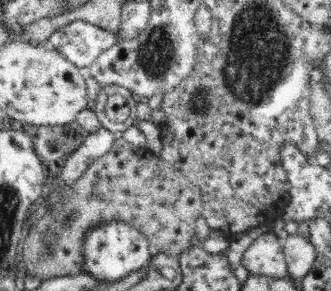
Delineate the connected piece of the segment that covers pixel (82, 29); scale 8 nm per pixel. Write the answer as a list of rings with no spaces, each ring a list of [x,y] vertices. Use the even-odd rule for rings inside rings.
[[[74,20],[48,36],[47,45],[58,50],[77,68],[90,67],[107,49],[118,45],[123,34],[116,34],[82,20]]]

